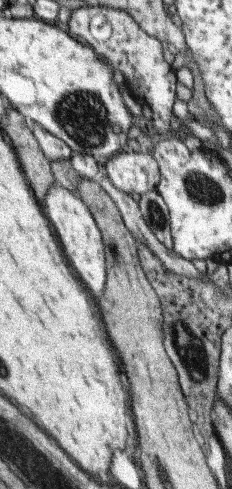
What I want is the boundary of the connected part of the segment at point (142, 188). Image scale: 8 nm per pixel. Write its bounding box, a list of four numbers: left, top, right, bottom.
[106,149,162,194]

